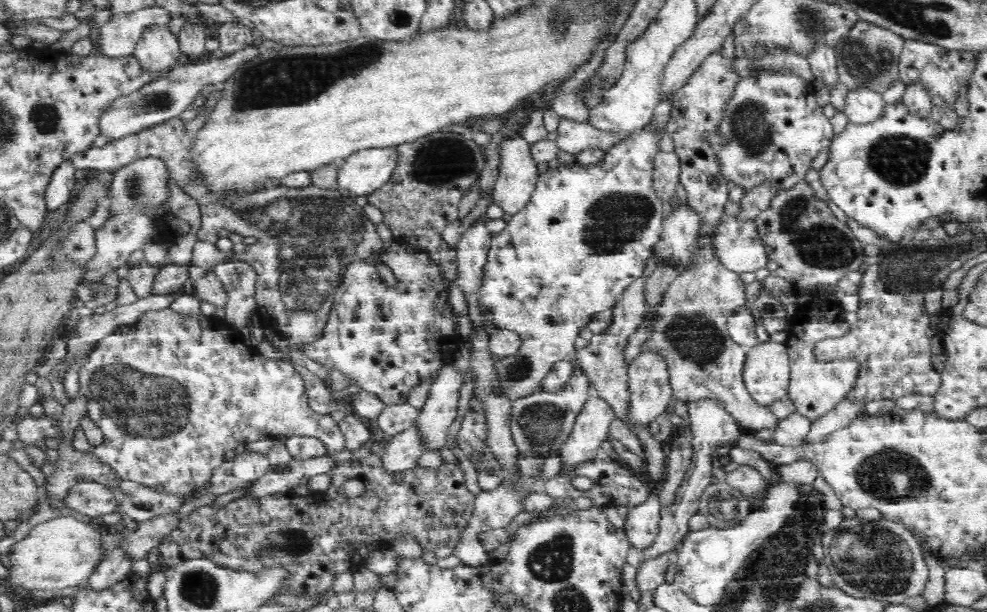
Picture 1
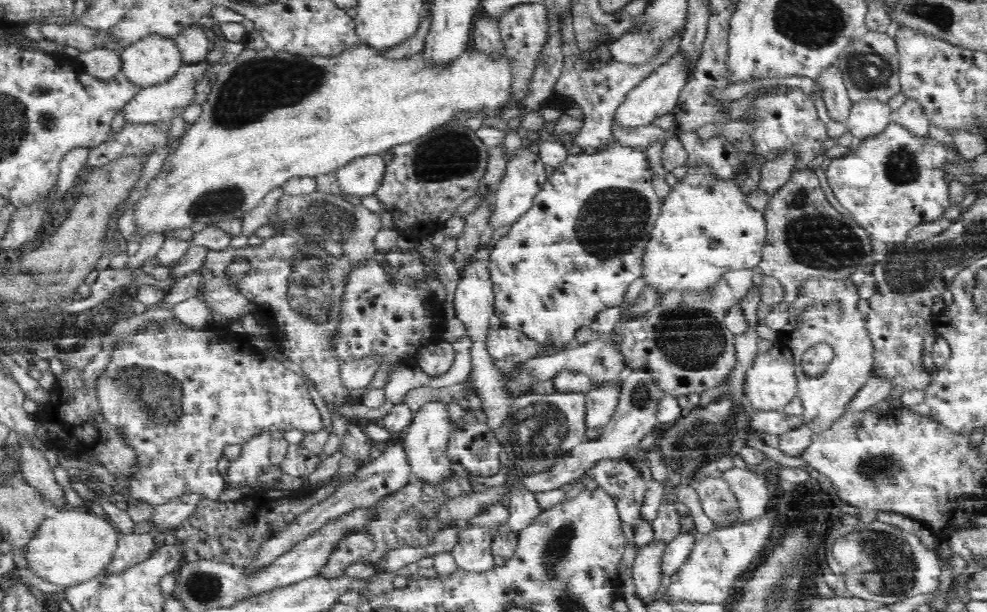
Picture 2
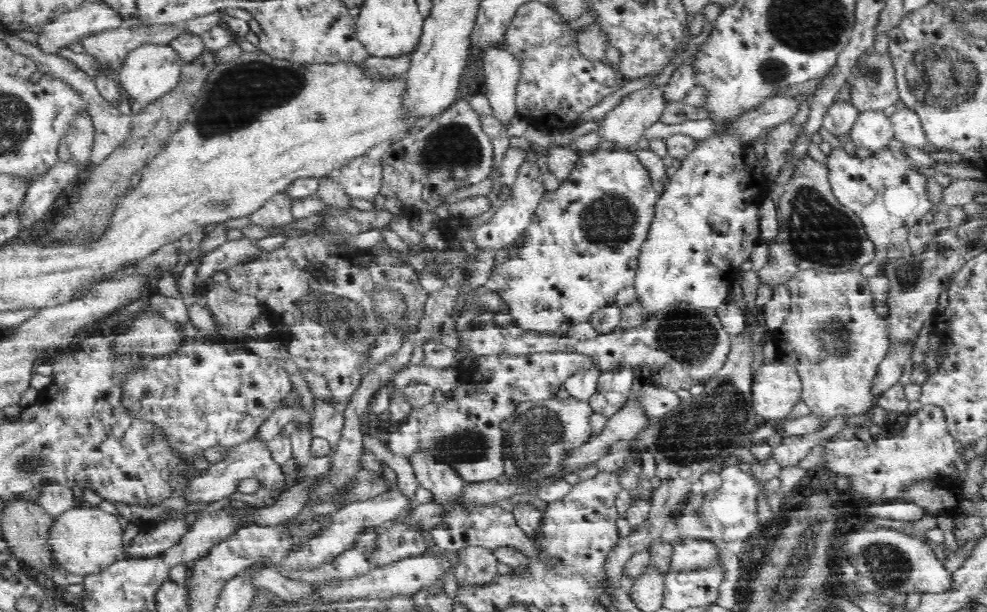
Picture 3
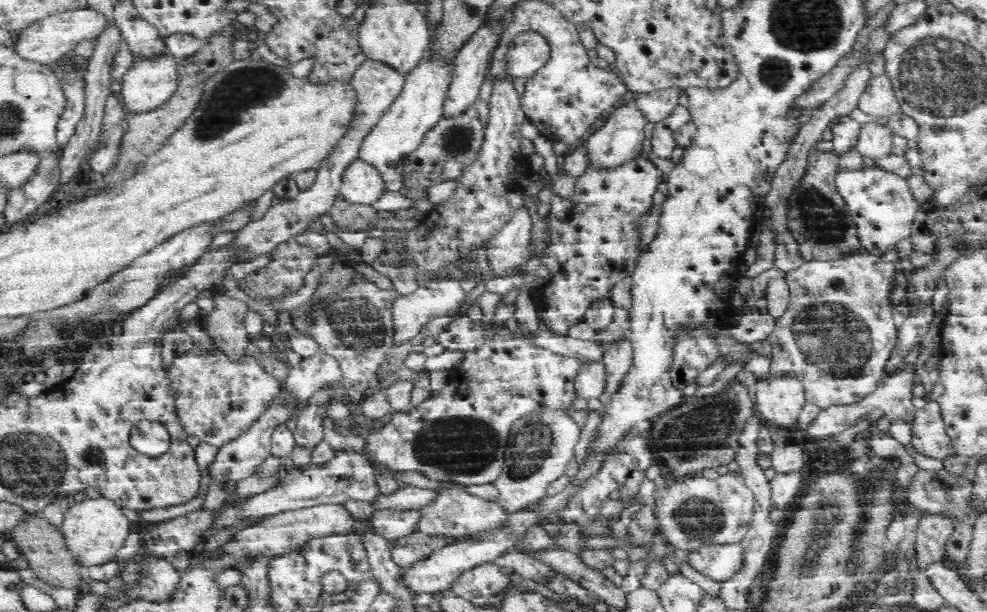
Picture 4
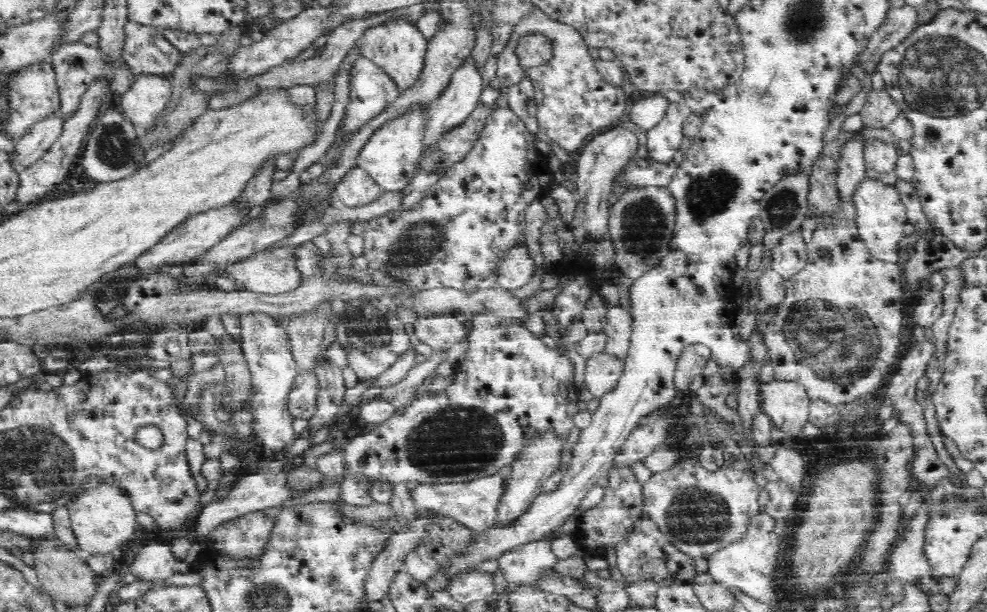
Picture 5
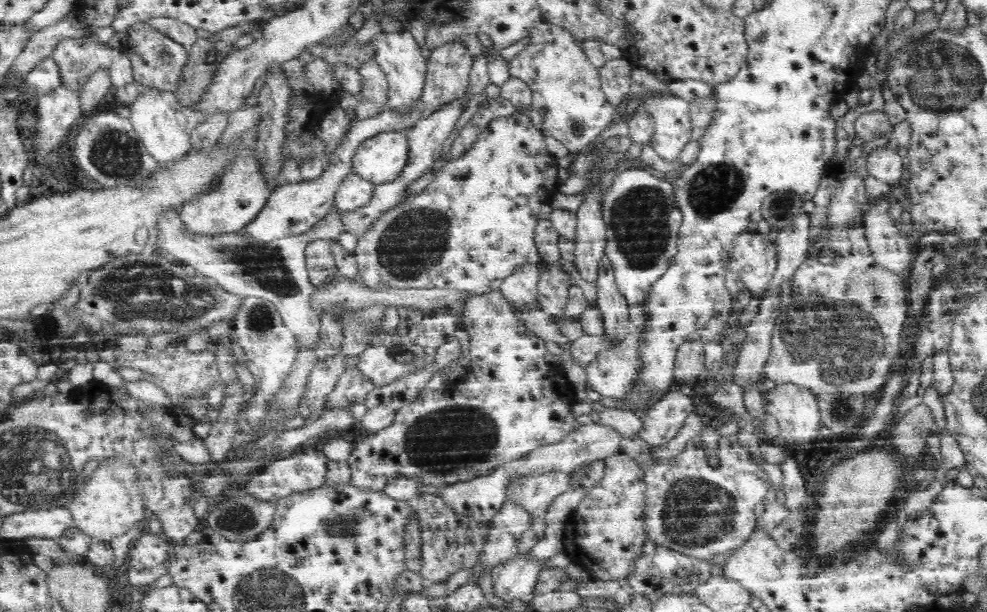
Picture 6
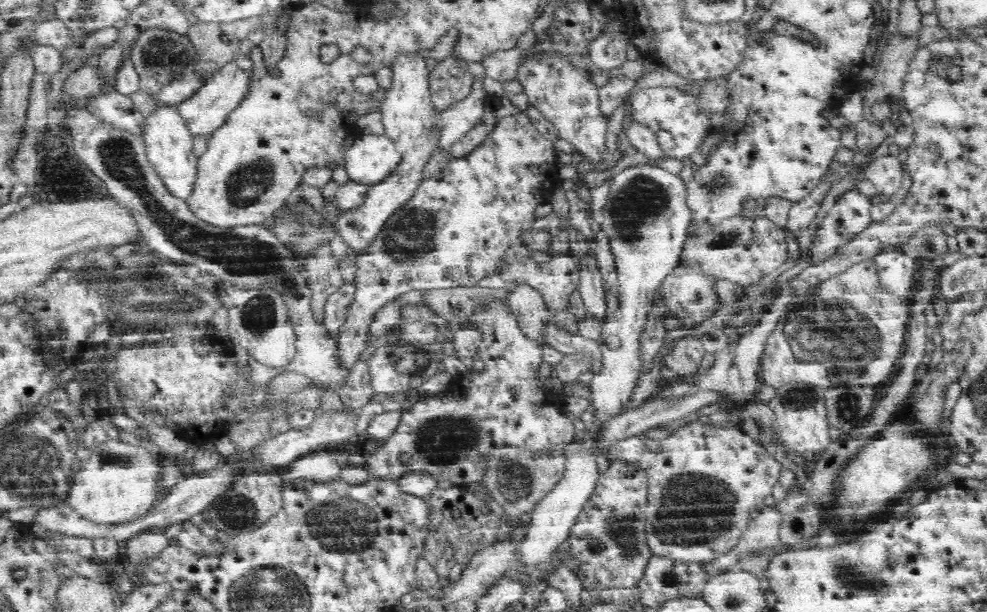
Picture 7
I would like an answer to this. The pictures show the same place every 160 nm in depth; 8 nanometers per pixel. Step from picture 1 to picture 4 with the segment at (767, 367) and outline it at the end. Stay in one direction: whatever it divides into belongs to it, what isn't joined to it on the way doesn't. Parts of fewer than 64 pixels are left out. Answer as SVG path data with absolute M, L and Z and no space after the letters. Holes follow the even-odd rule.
M792 376L772 377L759 380L754 393L755 410L767 424L796 428L798 416L807 400L801 380Z

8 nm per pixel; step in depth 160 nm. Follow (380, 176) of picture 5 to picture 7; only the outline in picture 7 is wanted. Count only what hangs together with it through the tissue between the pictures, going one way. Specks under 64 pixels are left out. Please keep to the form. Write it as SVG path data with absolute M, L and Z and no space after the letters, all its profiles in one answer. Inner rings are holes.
M361 134L346 150L340 178L369 186L380 184L401 160L396 146L384 134Z

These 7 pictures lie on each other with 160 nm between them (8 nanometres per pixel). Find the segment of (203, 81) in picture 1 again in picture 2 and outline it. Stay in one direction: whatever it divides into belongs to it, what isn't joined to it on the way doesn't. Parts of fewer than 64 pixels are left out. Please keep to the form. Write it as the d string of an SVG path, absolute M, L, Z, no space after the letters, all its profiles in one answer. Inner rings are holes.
M206 62L202 65L184 65L180 68L179 72L176 74L175 78L172 78L169 82L166 82L161 86L154 86L150 89L140 89L136 94L136 97L132 98L124 108L122 108L122 112L124 112L124 118L126 121L134 122L134 123L154 123L162 120L169 121L174 117L181 116L185 111L184 106L188 106L190 104L190 100L195 96L195 86L199 83L204 77L213 75L208 74L208 66L209 63Z

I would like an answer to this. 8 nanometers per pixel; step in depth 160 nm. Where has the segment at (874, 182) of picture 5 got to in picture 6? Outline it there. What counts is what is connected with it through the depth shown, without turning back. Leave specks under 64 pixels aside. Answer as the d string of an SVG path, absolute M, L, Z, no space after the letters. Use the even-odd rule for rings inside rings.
M890 195L882 200L871 202L868 212L865 212L863 220L866 220L865 234L870 242L870 250L876 262L884 268L894 272L900 278L908 278L914 254L910 254L910 246L900 236L900 230L890 222L886 216L888 200L892 202Z

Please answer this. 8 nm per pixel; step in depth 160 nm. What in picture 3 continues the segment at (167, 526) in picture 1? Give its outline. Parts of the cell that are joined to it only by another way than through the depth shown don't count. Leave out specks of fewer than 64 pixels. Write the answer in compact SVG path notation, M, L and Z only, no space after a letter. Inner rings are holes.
M258 435L228 447L227 453L224 453L224 456L216 464L211 464L200 475L191 480L184 498L189 504L219 501L237 492L238 484L242 480L252 477L258 479L262 487L280 492L286 490L285 485L290 482L284 474L282 466L273 461L268 443L264 439L260 439Z

